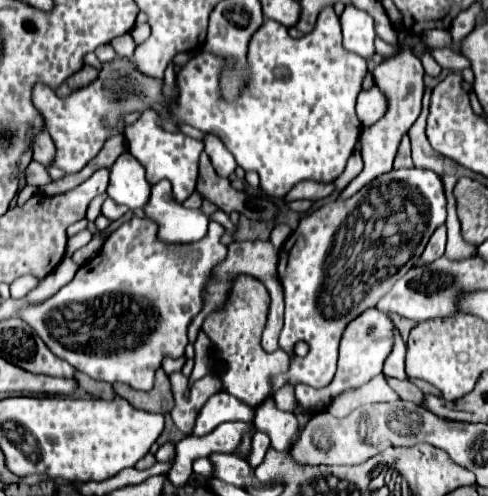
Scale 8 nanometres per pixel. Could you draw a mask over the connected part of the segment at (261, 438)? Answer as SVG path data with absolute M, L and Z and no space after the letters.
M257 432L257 434L253 436L251 456L249 456L249 460L247 460L247 462L249 462L253 468L257 468L257 466L263 462L263 458L265 458L265 454L267 454L269 446L271 446L269 434L265 434L265 432Z

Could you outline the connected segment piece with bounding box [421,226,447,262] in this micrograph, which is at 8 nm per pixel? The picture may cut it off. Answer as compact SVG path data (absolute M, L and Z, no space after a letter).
M439 226L433 232L433 236L431 236L431 240L429 240L429 244L421 256L423 262L433 262L433 260L441 258L445 254L445 240L447 240L447 230L445 230L445 226Z

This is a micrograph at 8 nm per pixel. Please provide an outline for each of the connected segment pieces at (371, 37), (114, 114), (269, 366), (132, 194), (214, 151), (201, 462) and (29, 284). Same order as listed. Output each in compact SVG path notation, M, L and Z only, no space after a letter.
M345 6L341 14L341 28L343 28L343 48L349 52L359 54L361 58L369 60L375 54L375 26L373 18L355 8L355 6Z
M117 58L111 64L103 64L99 78L89 84L89 88L81 88L67 98L59 98L49 86L37 84L33 88L33 104L45 116L47 132L55 142L57 160L53 164L65 170L67 174L79 172L91 158L99 154L105 140L109 138L105 122L113 124L119 120L121 114L145 112L151 102L163 102L161 86L163 82L145 80L145 76L133 72L133 66L127 58Z
M241 276L237 284L233 284L233 292L229 296L229 304L225 304L225 312L217 312L209 316L203 324L203 332L209 336L215 360L219 362L219 378L223 384L223 390L251 408L257 408L267 396L269 396L269 376L279 372L285 372L289 368L289 356L285 352L267 354L259 340L261 332L267 320L269 310L269 292L265 292L263 284L257 284L251 276Z
M123 152L111 168L107 196L129 210L143 210L149 202L151 186L145 180L145 168L129 154Z
M207 136L205 138L205 152L209 154L211 158L211 164L215 168L215 172L223 178L229 178L235 168L237 168L237 162L235 158L231 156L231 152L221 144L221 140L217 140L215 136Z
M199 458L192 464L192 469L195 473L200 474L206 478L213 476L213 464L209 458Z
M25 276L25 278L17 278L11 284L11 298L23 298L27 292L31 292L39 282L33 280L33 276Z

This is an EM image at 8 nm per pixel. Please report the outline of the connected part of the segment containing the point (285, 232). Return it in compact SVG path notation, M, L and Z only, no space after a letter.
M279 224L279 226L275 226L273 228L273 232L271 232L271 244L275 246L275 248L279 248L283 242L285 242L285 238L291 234L291 228L287 226L287 224Z

